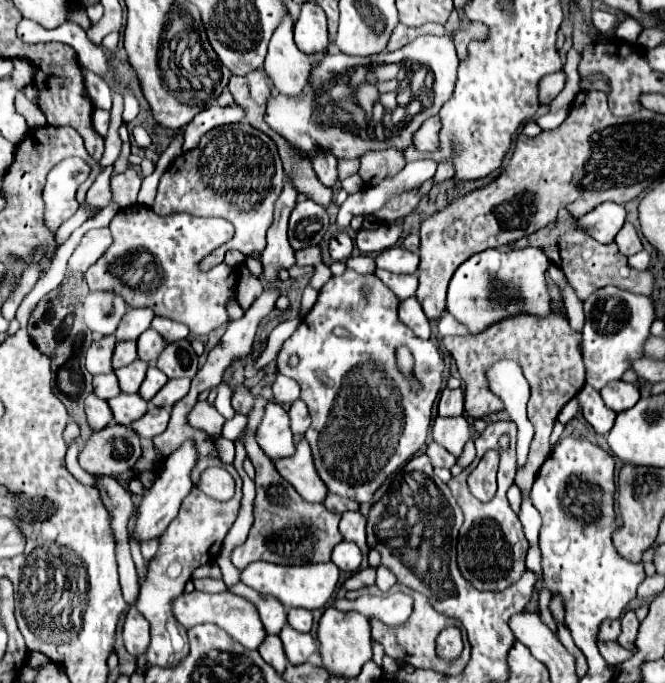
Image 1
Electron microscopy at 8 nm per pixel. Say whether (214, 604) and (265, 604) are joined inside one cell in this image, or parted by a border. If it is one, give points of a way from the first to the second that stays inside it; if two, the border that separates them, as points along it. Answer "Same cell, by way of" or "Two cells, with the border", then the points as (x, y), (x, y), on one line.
Two cells, with the border (227, 589), (235, 595), (245, 597), (245, 599), (248, 599), (255, 605), (264, 630), (268, 634)

